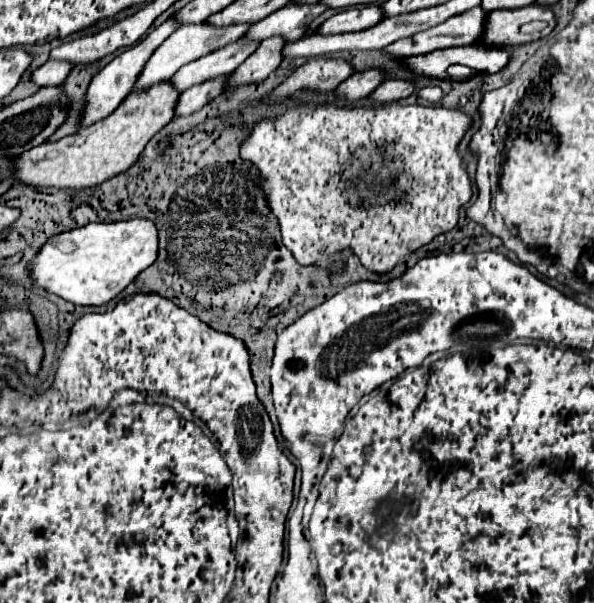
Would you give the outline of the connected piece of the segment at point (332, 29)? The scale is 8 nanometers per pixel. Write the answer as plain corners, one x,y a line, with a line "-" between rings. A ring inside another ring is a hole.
377,5
367,7
351,7
347,11
341,11
333,17
329,17
325,23
317,27
317,35
333,35
333,33
347,33
347,31
361,31
373,27
377,21
381,21
381,11
377,11

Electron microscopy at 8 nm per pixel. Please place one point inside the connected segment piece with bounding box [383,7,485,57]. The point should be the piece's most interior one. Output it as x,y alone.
464,29

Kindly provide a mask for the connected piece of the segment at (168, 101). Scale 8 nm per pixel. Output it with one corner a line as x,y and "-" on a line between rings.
169,81
143,93
131,93
105,119
81,129
75,135
25,151
13,161
11,177
25,185
55,189
87,189
101,185
107,179
127,171
139,159
149,139
173,119
177,97
179,93
169,87

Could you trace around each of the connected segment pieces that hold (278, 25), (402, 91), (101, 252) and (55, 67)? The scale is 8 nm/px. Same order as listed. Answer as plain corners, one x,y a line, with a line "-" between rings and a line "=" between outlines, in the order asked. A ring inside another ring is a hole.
285,5
277,11
273,11
263,21
253,23
247,33
243,35
247,41
261,43
269,37
281,37
285,43
297,41
305,35
311,21
319,17
325,11
325,5
311,5
311,7
297,7
297,5
=
387,79
385,83
381,83
369,97
377,103
393,103
399,99
409,97
415,91
411,81
395,81
395,79
=
149,219
89,223
49,237
27,269
33,283
75,305
103,305
119,295
143,269
157,259
157,229
=
49,59
45,65
37,67
31,75
31,83
39,85
39,87
51,87
51,85
61,85
61,81
69,75
69,71
73,69
71,63
61,63
61,61
53,61

